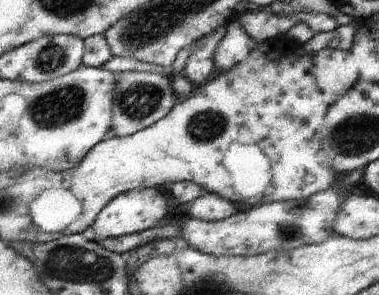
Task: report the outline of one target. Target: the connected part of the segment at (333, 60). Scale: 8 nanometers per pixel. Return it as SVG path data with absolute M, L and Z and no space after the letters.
M321 49L312 60L317 86L329 103L360 79L351 50Z

